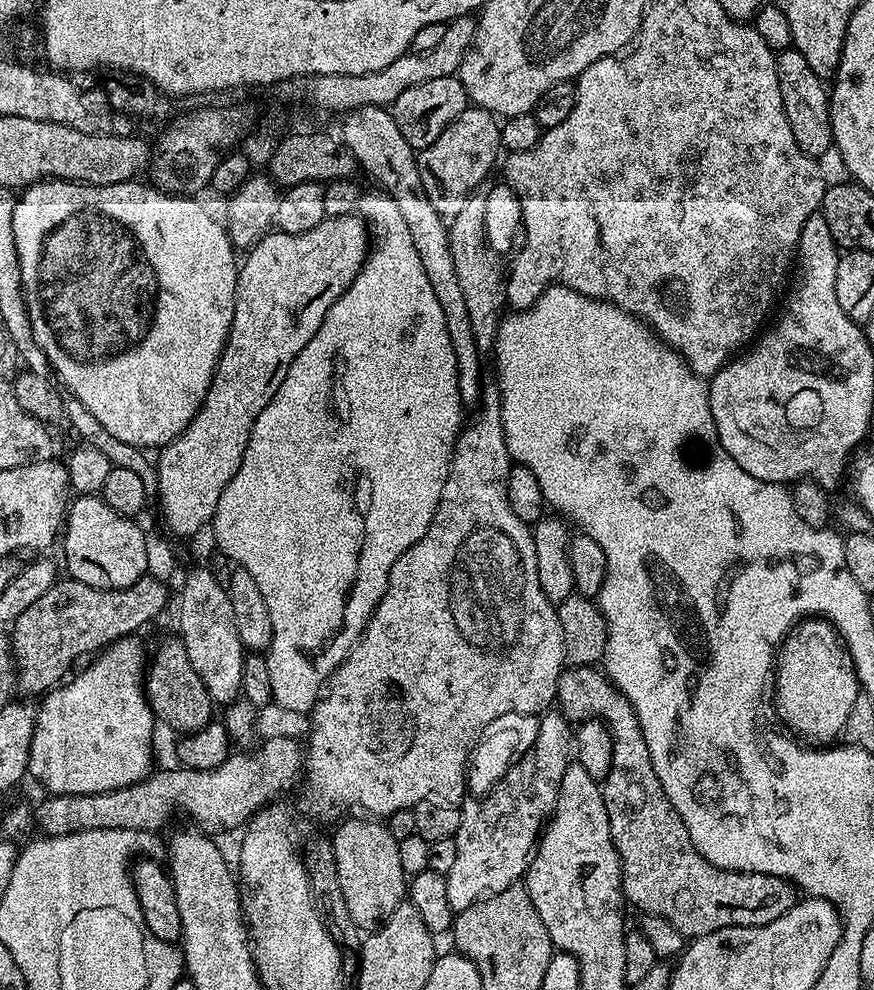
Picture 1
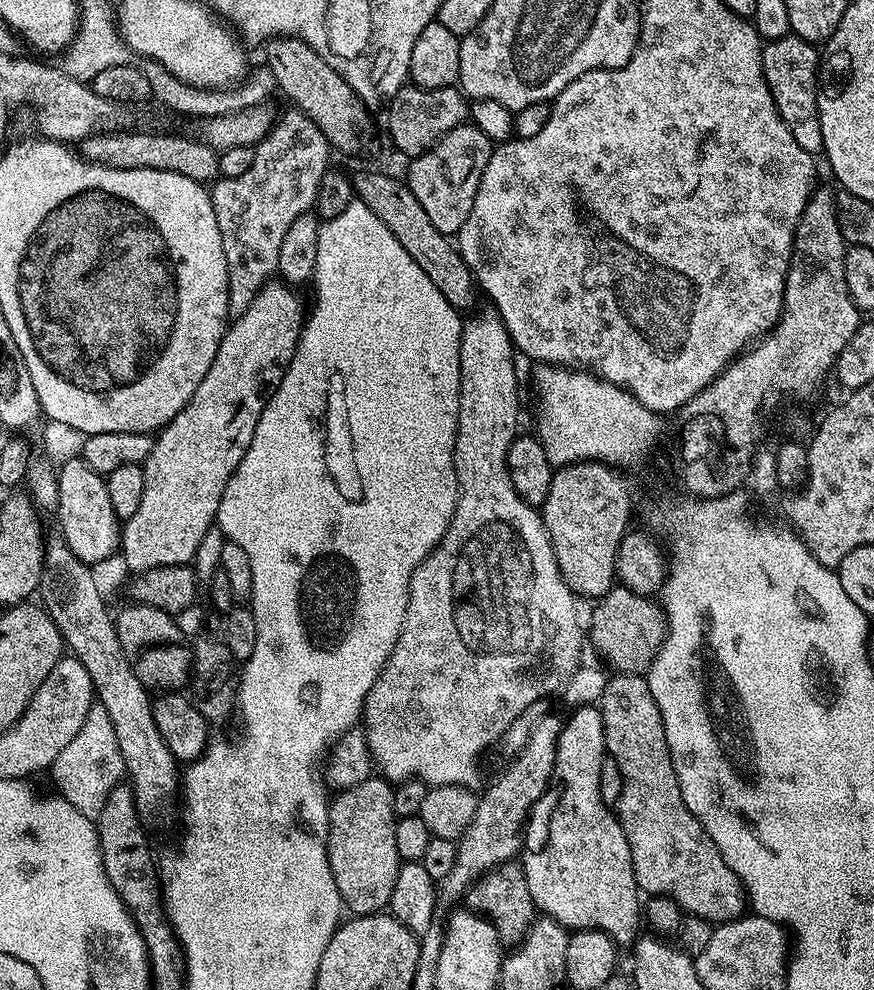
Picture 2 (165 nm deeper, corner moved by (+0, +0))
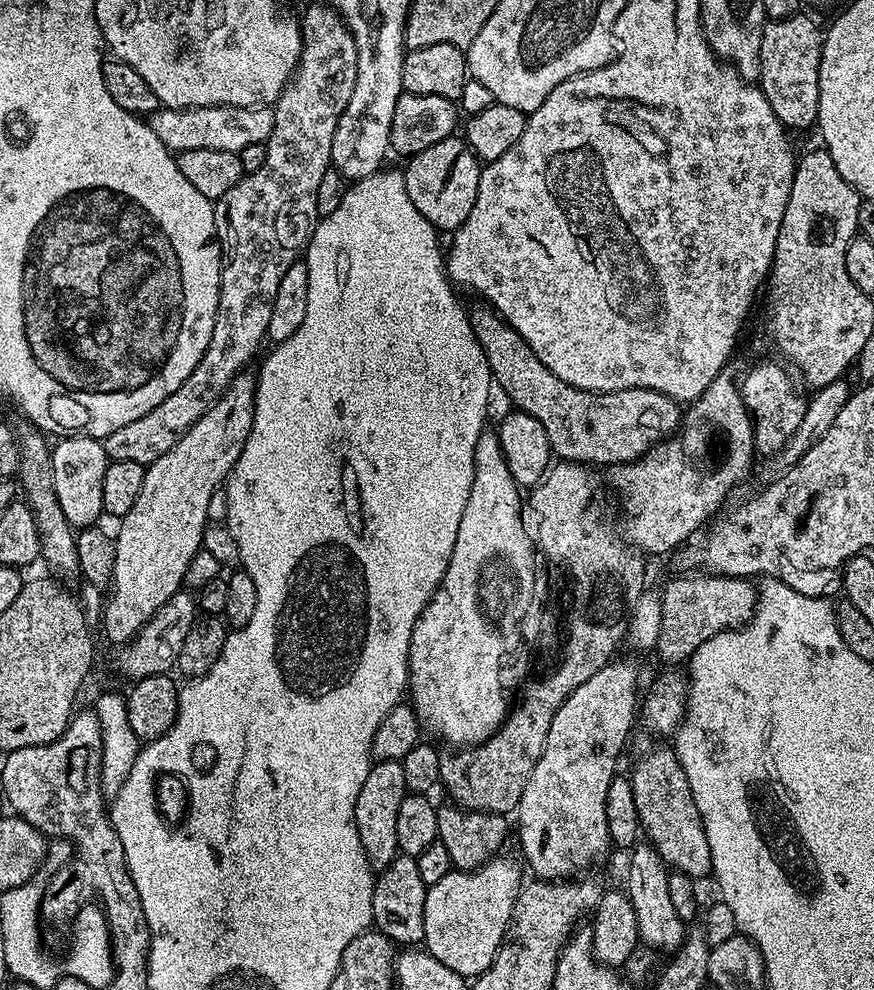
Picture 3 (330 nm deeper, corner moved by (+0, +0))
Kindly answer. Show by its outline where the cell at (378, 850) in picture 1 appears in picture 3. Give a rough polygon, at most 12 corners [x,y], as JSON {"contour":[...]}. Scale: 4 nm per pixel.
{"contour":[[376,760],[354,806],[373,869],[400,852],[400,761]]}

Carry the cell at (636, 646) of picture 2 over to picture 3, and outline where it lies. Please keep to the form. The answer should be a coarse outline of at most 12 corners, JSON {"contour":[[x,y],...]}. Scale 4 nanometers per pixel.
{"contour":[[699,575],[662,588],[654,652],[681,665],[722,629],[743,628],[758,588]]}

